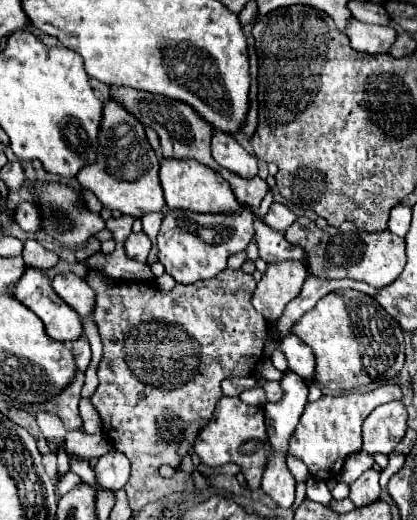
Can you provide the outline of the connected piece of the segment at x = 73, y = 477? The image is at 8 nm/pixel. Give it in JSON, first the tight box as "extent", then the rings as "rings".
{"extent":[57,472,83,496],"rings":[[[67,472],[65,476],[61,476],[59,480],[57,480],[57,488],[59,488],[59,494],[63,496],[63,494],[67,494],[69,490],[73,490],[75,486],[81,484],[83,480],[77,476],[77,474],[73,474],[73,472]]]}

